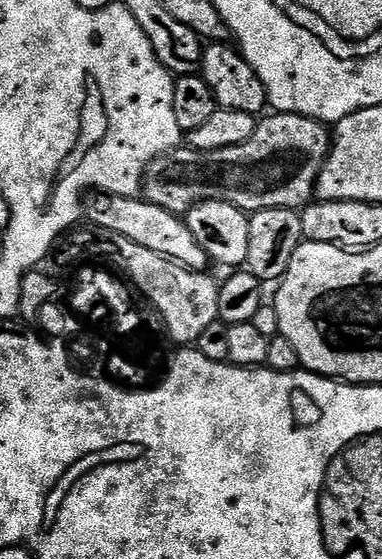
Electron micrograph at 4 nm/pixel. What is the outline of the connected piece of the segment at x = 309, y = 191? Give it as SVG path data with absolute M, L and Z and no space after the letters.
M269 114L269 119L261 118L256 125L252 139L242 145L234 145L230 149L214 149L213 151L196 151L194 148L181 145L174 151L159 155L144 171L142 195L147 202L158 205L170 213L181 217L201 201L226 201L245 213L262 209L278 209L291 207L303 209L313 202L316 193L316 178L328 159L330 131L319 119L311 119L305 115Z

